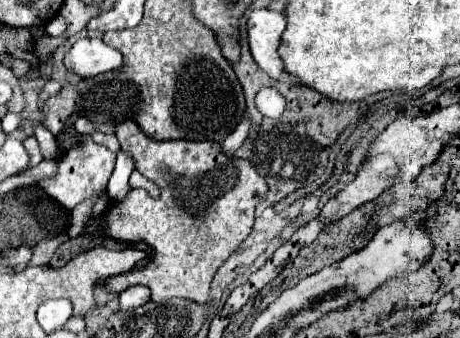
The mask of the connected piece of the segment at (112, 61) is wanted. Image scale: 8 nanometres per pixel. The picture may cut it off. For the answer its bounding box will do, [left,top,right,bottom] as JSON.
[64,39,122,77]

